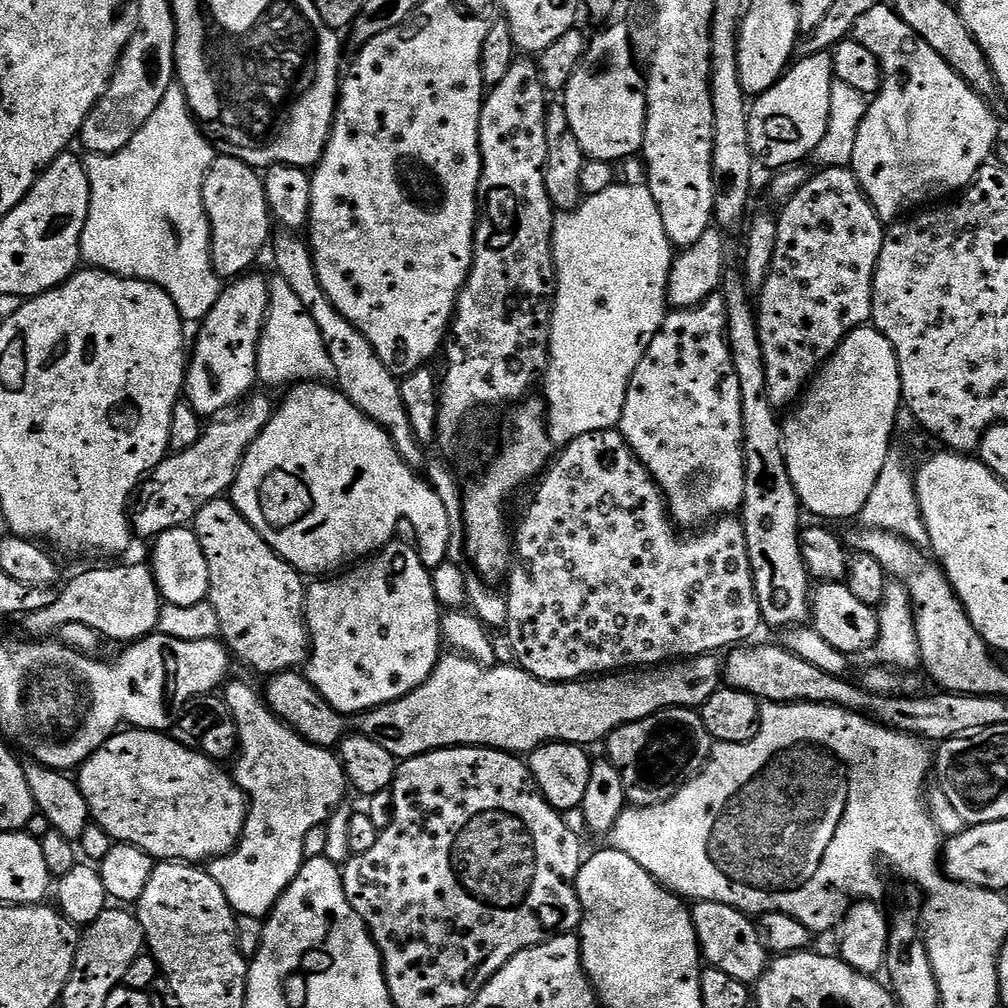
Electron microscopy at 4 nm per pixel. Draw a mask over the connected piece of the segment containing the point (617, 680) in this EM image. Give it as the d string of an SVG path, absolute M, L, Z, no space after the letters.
M444 654L435 670L410 694L400 700L373 708L359 717L355 731L390 750L390 754L406 761L411 756L421 756L439 748L467 748L479 746L496 748L509 754L531 754L543 744L559 742L589 746L595 740L603 741L616 729L630 722L658 714L667 708L699 709L714 695L722 684L722 664L715 655L685 658L669 662L651 670L624 670L619 674L604 674L599 678L585 678L579 682L549 684L534 678L519 666L500 668L476 663L463 654Z

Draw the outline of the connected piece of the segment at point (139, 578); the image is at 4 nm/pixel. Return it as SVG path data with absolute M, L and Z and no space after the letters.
M144 564L132 566L116 566L114 568L96 568L76 575L64 588L57 593L57 598L46 610L34 610L23 617L22 623L29 637L40 638L44 635L52 636L56 630L76 624L86 626L100 635L122 642L121 644L135 643L151 635L159 625L162 601L157 589L156 579L153 578L151 567Z

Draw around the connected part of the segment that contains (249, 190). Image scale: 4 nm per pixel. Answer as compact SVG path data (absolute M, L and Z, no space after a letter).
M217 155L204 179L202 198L212 231L214 270L222 278L245 275L259 258L260 251L263 248L265 251L274 227L261 173L238 158Z

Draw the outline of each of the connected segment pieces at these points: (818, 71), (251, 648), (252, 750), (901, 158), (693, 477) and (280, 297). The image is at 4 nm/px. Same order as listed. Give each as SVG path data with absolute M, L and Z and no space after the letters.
M819 52L798 60L774 87L761 93L749 109L752 155L756 158L764 156L764 162L771 170L783 170L806 160L821 142L829 125L830 90L835 80L832 53Z
M221 498L202 506L194 521L194 531L202 546L202 554L206 554L206 566L210 570L207 603L211 604L214 614L218 614L224 647L239 663L241 660L250 671L261 672L264 678L299 669L307 661L310 651L308 625L304 623L306 584L301 573L291 568L257 534L254 526L250 526L250 522L236 509L231 499Z
M229 683L223 692L225 691L224 700L232 711L229 712L230 719L236 723L240 739L238 755L234 760L234 779L248 798L248 817L236 849L226 856L217 856L207 865L206 870L210 878L218 882L222 894L226 894L226 902L230 902L237 916L264 920L304 865L306 834L310 834L314 826L327 825L333 811L345 803L344 791L347 793L350 785L344 774L344 765L335 751L319 748L309 740L303 740L291 726L284 724L268 709L267 699L261 693L259 696L250 685L231 684Z
M882 2L874 6L874 10L862 14L852 36L876 56L882 75L879 93L869 103L866 118L858 128L858 143L854 146L854 158L850 165L864 191L864 197L874 206L878 218L896 222L921 206L939 201L944 198L939 196L947 192L959 193L967 189L975 181L982 165L993 159L997 147L1000 124L996 121L998 116L993 105L979 96L945 62L938 50L931 48L913 28L906 26L895 7L888 5L887 8L887 3Z
M713 294L704 299L697 308L682 308L669 311L664 324L658 330L654 342L646 350L626 394L626 406L618 425L619 432L632 448L632 453L648 467L648 473L656 479L656 485L664 494L664 503L668 506L669 517L681 529L700 530L713 522L731 517L741 511L744 503L744 439L742 438L742 390L738 386L738 374L734 374L734 362L728 349L728 315L723 295Z
M279 276L269 281L268 316L256 347L257 381L268 386L282 386L288 382L331 383L336 381L336 367L328 354L320 330L299 297L286 280Z

